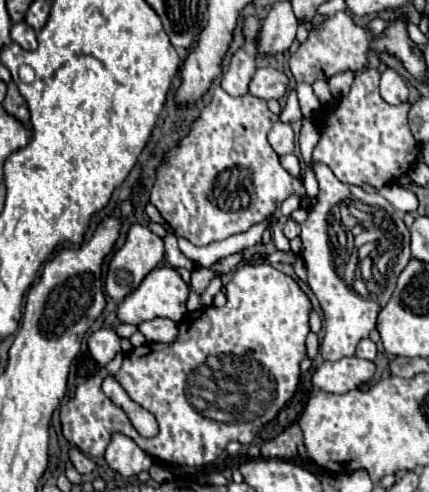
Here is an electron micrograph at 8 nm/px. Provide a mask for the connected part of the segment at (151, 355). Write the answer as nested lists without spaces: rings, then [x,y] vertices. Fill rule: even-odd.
[[[271,264],[239,266],[225,286],[225,296],[227,304],[223,308],[209,306],[187,312],[179,322],[179,340],[175,344],[169,346],[147,342],[139,348],[133,348],[125,356],[121,370],[115,374],[115,380],[125,388],[129,398],[157,418],[157,436],[141,438],[141,434],[131,426],[125,410],[103,394],[101,382],[105,380],[107,371],[102,367],[83,384],[79,384],[75,396],[61,406],[61,432],[65,440],[91,458],[103,458],[113,432],[121,432],[153,460],[179,466],[211,464],[231,440],[251,444],[261,428],[277,418],[279,410],[293,398],[299,386],[299,364],[305,358],[305,338],[309,334],[309,314],[313,304],[291,276],[283,274]]]

